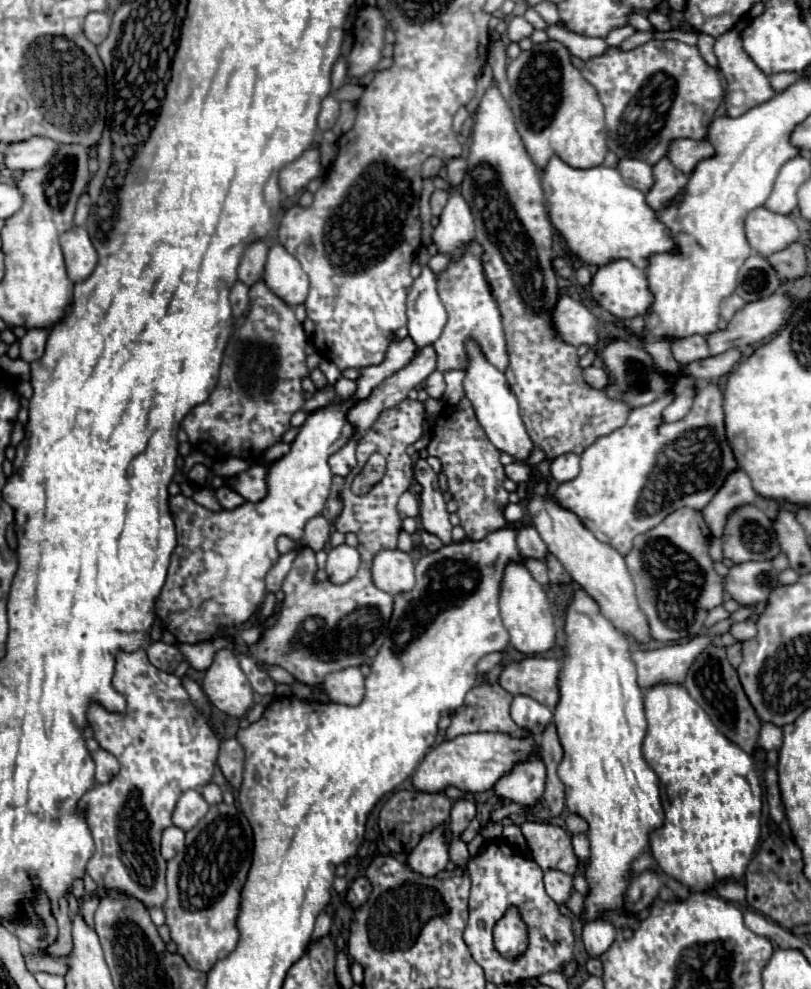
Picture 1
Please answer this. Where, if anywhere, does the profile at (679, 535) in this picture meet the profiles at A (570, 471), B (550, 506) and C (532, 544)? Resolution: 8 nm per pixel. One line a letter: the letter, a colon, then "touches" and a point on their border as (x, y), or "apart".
A: apart
B: touches (636, 598)
C: apart

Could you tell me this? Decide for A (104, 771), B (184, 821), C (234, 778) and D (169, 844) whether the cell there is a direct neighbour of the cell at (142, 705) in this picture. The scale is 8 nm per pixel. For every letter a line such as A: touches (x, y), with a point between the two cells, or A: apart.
A: touches (108, 752)
B: touches (177, 801)
C: touches (217, 754)
D: touches (160, 843)

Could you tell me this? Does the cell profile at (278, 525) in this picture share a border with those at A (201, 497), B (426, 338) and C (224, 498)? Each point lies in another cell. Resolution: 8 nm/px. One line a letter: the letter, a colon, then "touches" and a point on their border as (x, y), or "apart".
A: touches (204, 506)
B: touches (413, 340)
C: touches (233, 508)

